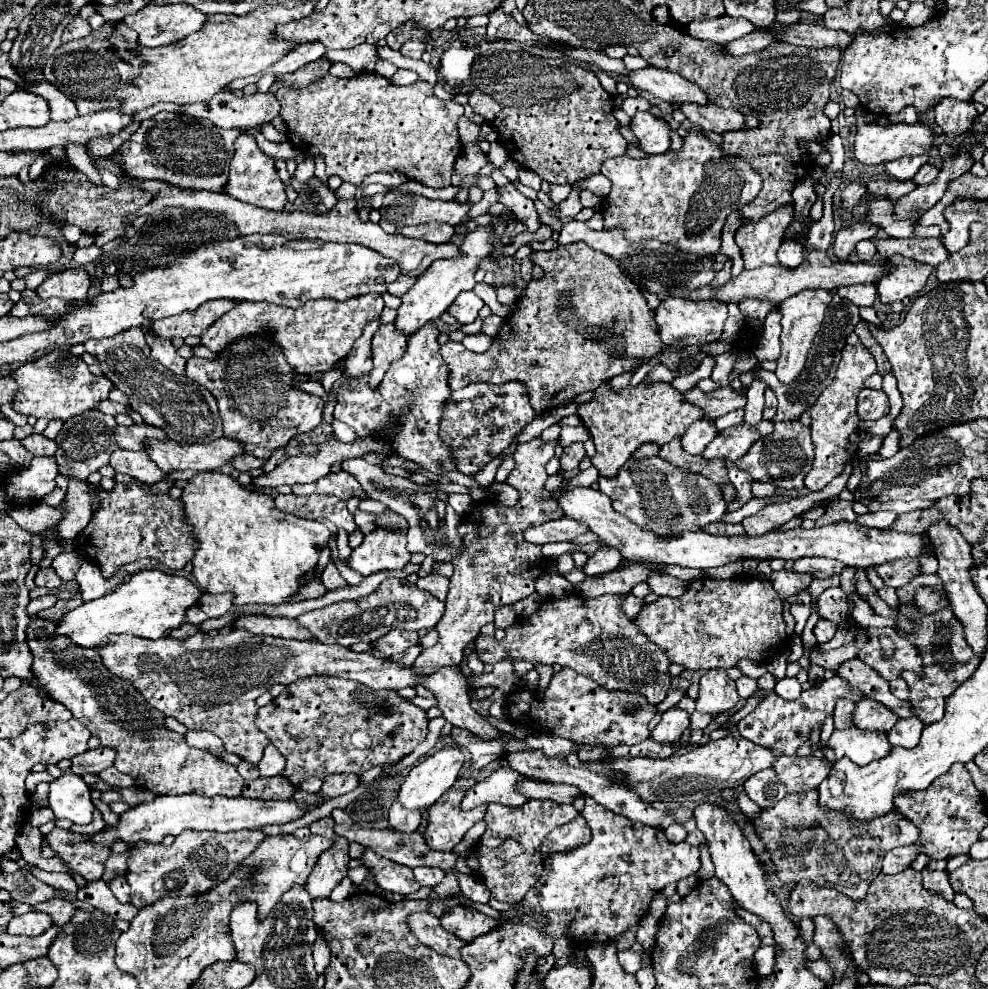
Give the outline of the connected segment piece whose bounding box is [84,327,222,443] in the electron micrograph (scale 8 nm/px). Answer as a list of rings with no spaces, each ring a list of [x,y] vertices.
[[[140,327],[126,329],[126,333],[106,337],[102,341],[90,339],[84,347],[88,353],[98,357],[104,375],[128,397],[130,407],[142,415],[144,423],[160,427],[172,441],[178,443],[210,443],[222,437],[222,421],[214,395],[202,385],[190,381],[186,375],[174,375],[154,361]]]

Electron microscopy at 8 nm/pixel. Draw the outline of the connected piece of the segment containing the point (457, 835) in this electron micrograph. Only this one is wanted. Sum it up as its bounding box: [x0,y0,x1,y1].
[424,787,486,851]

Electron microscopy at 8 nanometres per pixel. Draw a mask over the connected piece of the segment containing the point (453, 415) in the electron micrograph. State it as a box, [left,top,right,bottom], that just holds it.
[438,381,534,475]

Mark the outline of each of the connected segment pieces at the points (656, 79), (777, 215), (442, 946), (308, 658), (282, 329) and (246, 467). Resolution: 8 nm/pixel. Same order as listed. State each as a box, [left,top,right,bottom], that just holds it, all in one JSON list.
[[624,67,706,105],[736,205,794,269],[408,911,464,957],[98,629,498,763],[200,293,384,375],[230,455,266,471]]

